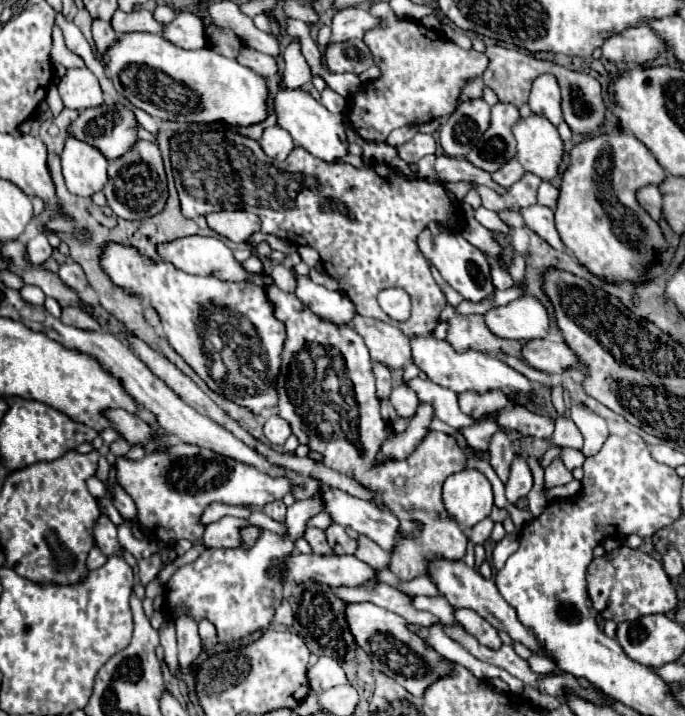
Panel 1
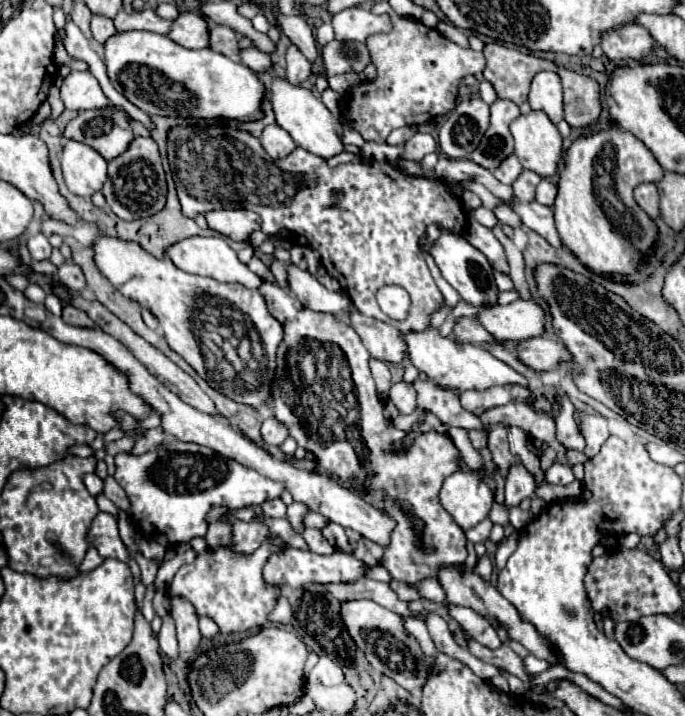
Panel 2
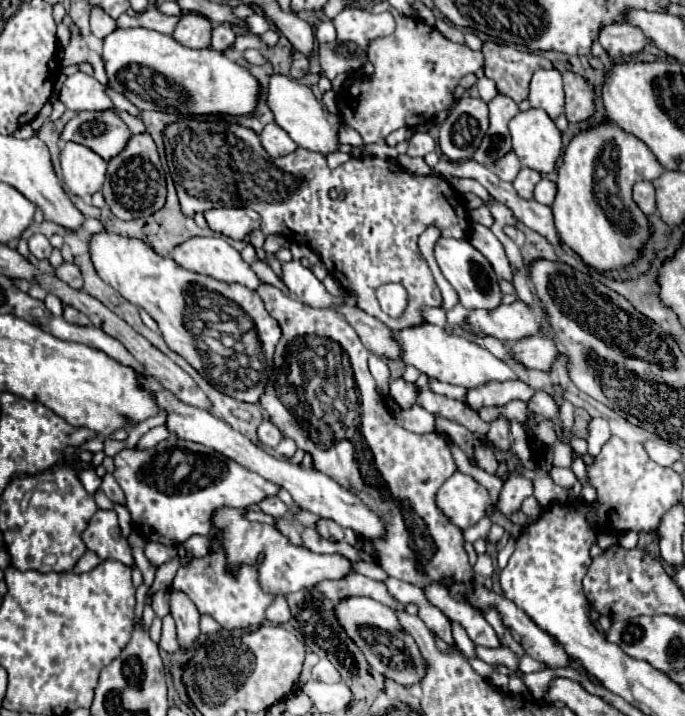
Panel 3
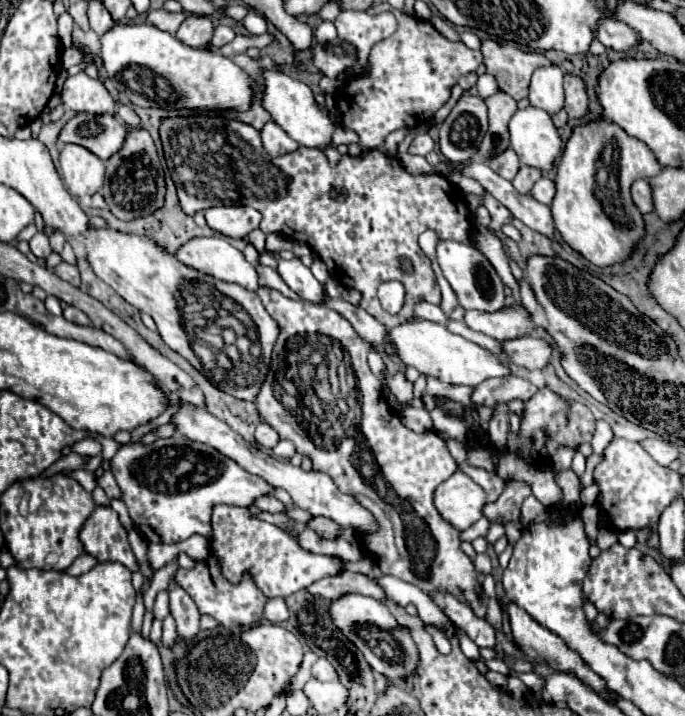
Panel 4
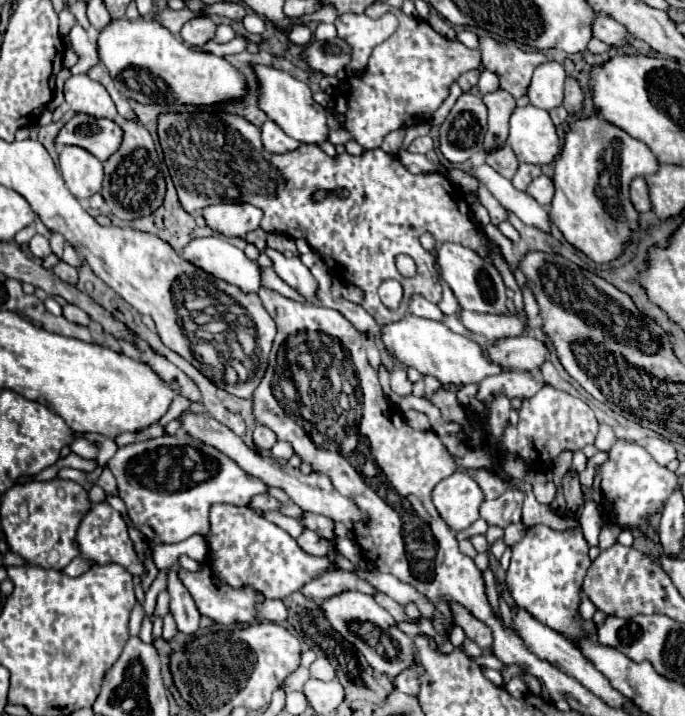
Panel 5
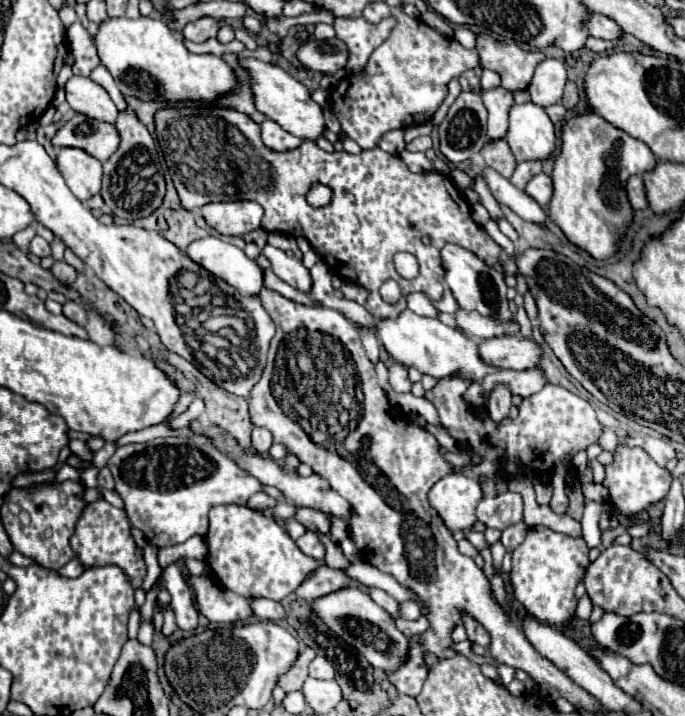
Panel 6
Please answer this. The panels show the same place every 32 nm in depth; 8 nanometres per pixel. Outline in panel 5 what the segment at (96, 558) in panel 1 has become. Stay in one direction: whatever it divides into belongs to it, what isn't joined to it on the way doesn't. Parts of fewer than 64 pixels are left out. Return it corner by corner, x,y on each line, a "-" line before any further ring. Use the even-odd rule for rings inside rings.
78,556
78,558
74,558
74,560
64,568
64,572
66,572
68,576
80,576
80,574
84,574
90,566
92,566
90,560
82,560
82,556

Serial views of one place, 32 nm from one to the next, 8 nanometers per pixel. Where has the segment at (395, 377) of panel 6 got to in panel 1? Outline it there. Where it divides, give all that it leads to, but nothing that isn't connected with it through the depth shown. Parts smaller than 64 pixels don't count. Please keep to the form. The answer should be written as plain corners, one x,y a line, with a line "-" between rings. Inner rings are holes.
400,384
400,386
396,386
392,390
390,402
392,402
392,406
394,406
394,410
398,412
400,418
412,418
416,408
418,408
418,396
416,396
416,392
412,388
404,386
404,384

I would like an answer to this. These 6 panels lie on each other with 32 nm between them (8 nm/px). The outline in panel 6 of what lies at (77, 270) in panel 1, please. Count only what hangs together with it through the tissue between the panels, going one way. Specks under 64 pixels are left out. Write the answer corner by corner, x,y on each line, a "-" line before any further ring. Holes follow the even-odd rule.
56,262
56,264
52,266
52,274
54,274
60,282
64,282
64,284
72,284
72,282
76,280
76,276
78,276
78,272
76,272
72,266
68,266
66,262

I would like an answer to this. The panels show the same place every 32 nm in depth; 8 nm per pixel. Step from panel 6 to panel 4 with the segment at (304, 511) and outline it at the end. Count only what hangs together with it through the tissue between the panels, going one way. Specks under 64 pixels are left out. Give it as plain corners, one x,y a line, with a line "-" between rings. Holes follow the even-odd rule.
322,516
312,518
312,522
310,522
308,526
310,526
314,532
318,532
318,536
322,536
322,538
334,540
334,538
340,536
340,526
334,524
334,520
326,520
326,518
322,518

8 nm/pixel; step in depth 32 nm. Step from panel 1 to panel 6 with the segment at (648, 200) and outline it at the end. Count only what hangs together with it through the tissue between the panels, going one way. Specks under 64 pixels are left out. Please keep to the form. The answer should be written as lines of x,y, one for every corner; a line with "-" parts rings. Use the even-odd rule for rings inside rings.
632,176
628,180
628,198
634,210
646,210
648,208
648,200
646,200
646,190
644,190
644,180
642,176

